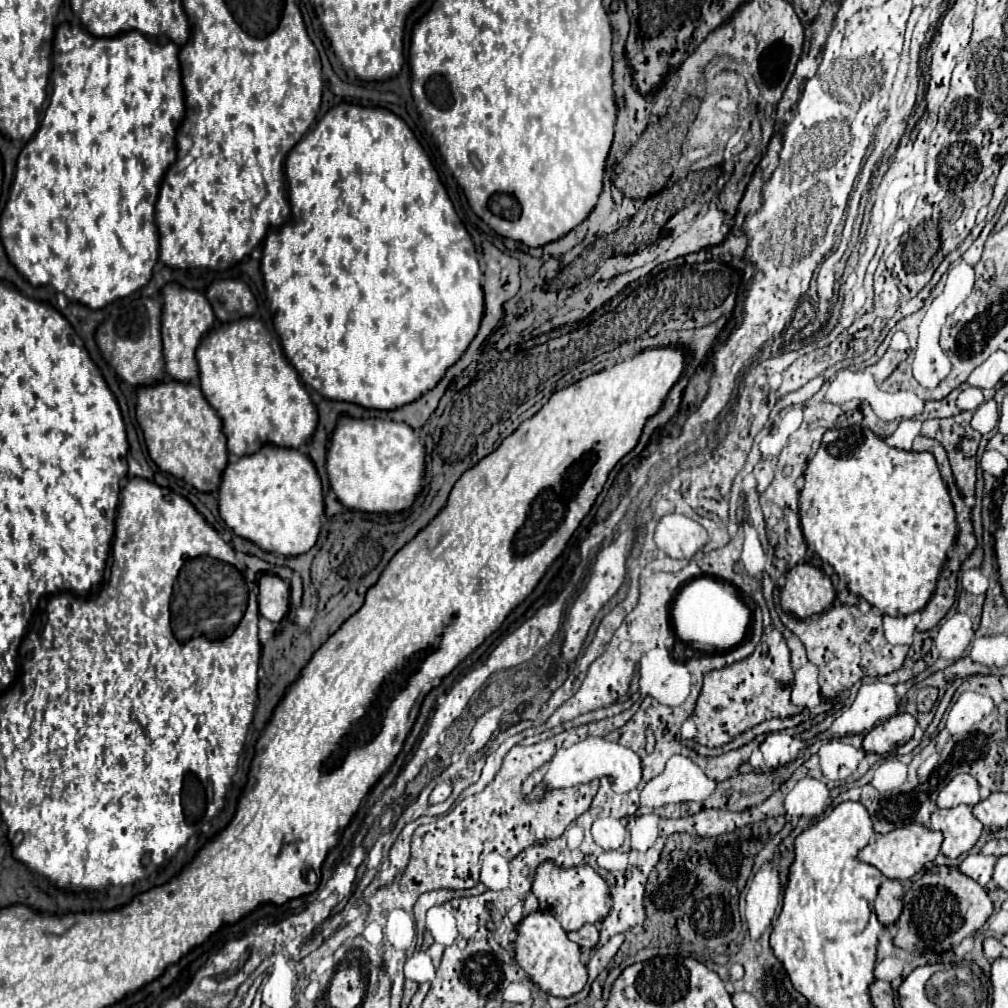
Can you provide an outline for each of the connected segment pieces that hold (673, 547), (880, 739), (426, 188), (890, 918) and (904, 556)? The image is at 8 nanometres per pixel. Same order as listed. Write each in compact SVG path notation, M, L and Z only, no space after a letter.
M668 514L658 522L654 540L670 558L690 560L708 544L708 532L682 514Z
M896 714L886 722L878 724L868 736L864 738L862 748L872 754L888 754L894 752L900 744L906 744L914 736L914 728L918 722L910 718L910 714Z
M356 104L334 106L312 132L308 132L286 156L286 180L290 198L290 218L288 222L266 236L262 274L266 284L266 298L270 312L274 316L274 328L280 336L282 348L290 364L298 370L302 382L316 390L320 396L338 402L352 402L368 410L396 410L402 408L426 392L430 392L446 374L446 370L456 364L468 350L470 342L476 338L482 316L484 316L484 294L482 294L482 272L476 258L474 242L460 222L454 206L442 186L436 170L430 164L424 148L408 128L404 120L382 108L362 108Z
M884 878L882 886L878 890L878 898L874 902L874 910L876 910L880 924L892 926L898 922L900 912L902 912L902 898L904 898L902 882Z
M852 426L852 428L842 428L842 430L828 430L824 434L824 438L822 438L822 444L820 444L818 452L808 462L804 480L806 482L804 482L804 488L800 492L800 502L802 502L800 504L800 524L802 524L802 532L804 532L804 538L806 538L806 544L824 562L828 562L836 570L836 574L840 578L846 580L848 588L854 594L862 596L866 602L870 602L882 614L886 614L886 616L906 616L906 614L912 614L912 612L920 612L926 606L926 602L930 600L932 592L936 590L938 574L940 574L940 570L942 570L942 566L946 562L948 550L954 546L954 538L956 538L956 532L958 532L952 498L948 494L948 486L940 478L934 454L930 454L930 452L906 452L906 450L890 448L872 430L862 428L862 426Z

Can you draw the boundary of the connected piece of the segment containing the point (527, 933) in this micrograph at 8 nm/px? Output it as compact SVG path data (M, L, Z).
M534 912L526 916L518 924L518 938L516 938L516 962L520 968L526 970L528 978L536 982L536 986L552 996L570 998L578 994L588 980L586 966L580 960L580 946L568 940L566 932L562 930L560 922L548 912Z

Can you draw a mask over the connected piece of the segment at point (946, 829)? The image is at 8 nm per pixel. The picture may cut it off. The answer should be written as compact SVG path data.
M964 804L948 810L936 810L930 820L932 830L940 830L944 834L942 854L946 858L958 858L968 852L982 834L982 824L972 816L972 810Z

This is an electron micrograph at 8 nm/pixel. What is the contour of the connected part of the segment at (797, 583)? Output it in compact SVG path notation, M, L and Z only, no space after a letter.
M798 564L788 570L786 584L782 588L782 610L808 618L830 608L834 600L834 588L830 578L812 564Z

